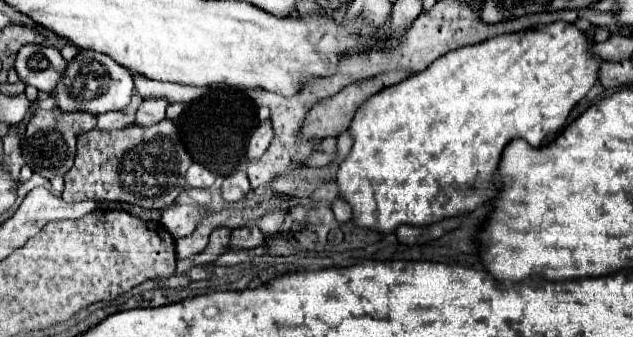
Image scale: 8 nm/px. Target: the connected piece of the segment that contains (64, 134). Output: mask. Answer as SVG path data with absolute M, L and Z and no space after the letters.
M60 108L40 110L30 118L26 126L26 134L20 144L22 158L32 168L32 172L48 180L52 180L54 176L64 176L74 164L76 138L92 128L96 128L96 116L90 112L62 112Z

